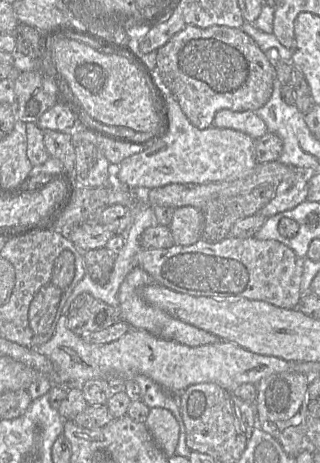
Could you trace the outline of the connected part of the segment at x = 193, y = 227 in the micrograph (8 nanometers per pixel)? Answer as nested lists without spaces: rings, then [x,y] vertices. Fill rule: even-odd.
[[[193,206],[175,208],[169,227],[176,245],[192,245],[201,239],[203,214]]]

